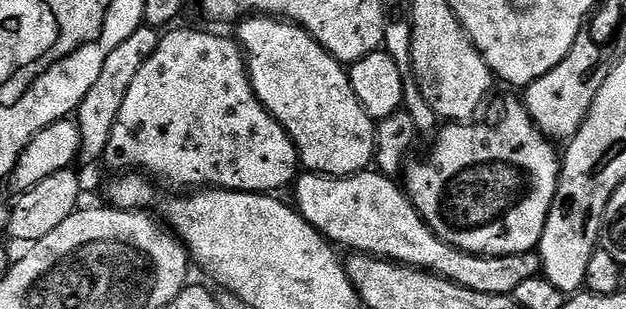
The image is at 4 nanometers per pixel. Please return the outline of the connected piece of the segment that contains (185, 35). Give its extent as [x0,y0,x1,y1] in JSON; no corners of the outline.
[104,29,300,195]

